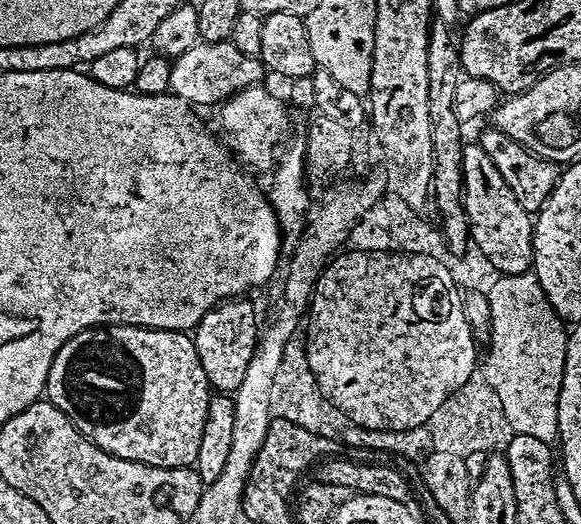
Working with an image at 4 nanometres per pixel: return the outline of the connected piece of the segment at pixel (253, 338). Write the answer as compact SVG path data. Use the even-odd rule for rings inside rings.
M250 300L219 302L206 313L192 331L200 364L204 364L204 376L218 392L233 392L240 388L244 372L248 372L248 360L252 360L260 337L258 314Z

